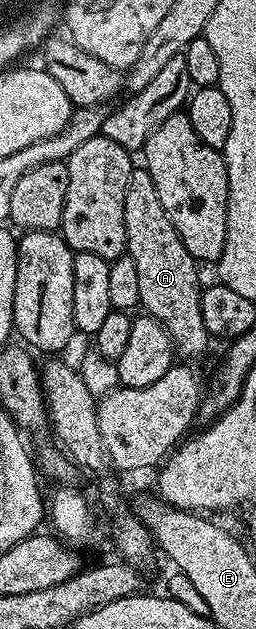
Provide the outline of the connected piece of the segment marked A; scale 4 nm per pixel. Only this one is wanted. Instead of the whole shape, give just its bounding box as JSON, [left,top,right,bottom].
[125,166,209,361]

